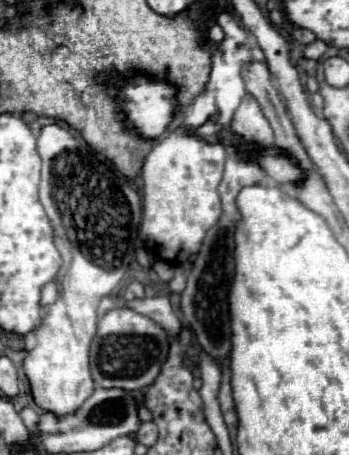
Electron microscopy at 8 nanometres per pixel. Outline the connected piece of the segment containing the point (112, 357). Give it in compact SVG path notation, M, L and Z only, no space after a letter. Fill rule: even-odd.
M127 307L111 309L99 319L97 333L91 343L89 351L91 377L95 385L103 389L125 389L125 391L143 389L151 385L159 375L161 365L167 359L167 351L169 351L169 335L155 321Z

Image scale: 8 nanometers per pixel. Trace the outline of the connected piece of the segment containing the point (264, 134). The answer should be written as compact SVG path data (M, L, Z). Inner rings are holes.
M245 95L239 109L235 111L233 123L231 123L233 133L241 135L245 141L255 143L259 147L271 147L273 145L273 129L269 121L265 119L261 105L253 95Z

